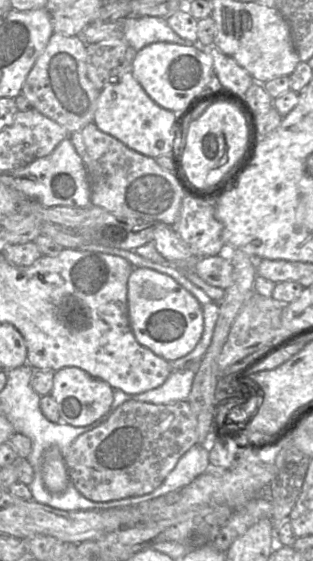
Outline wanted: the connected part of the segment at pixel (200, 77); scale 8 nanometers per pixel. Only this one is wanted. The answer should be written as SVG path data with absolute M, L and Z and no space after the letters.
M157 42L136 52L130 71L160 107L179 113L215 76L212 58L193 46Z

